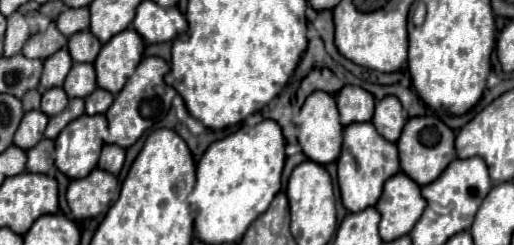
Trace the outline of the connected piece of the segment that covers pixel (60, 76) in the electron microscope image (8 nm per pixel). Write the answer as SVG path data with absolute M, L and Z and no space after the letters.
M59 49L55 55L45 59L43 75L41 75L41 87L43 89L61 87L69 69L71 69L71 65L73 65L73 61L71 61L67 49Z

